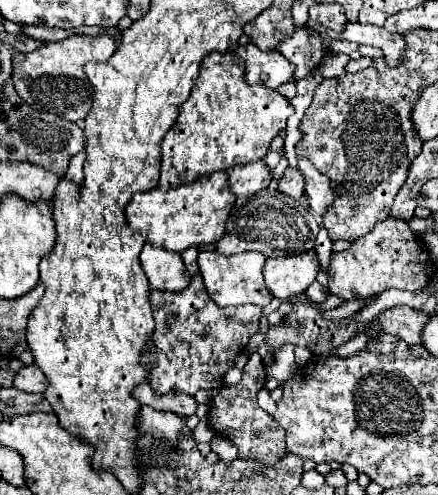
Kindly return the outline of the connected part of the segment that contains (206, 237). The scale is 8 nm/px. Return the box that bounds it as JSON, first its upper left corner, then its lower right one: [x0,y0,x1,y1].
[125,173,235,253]

